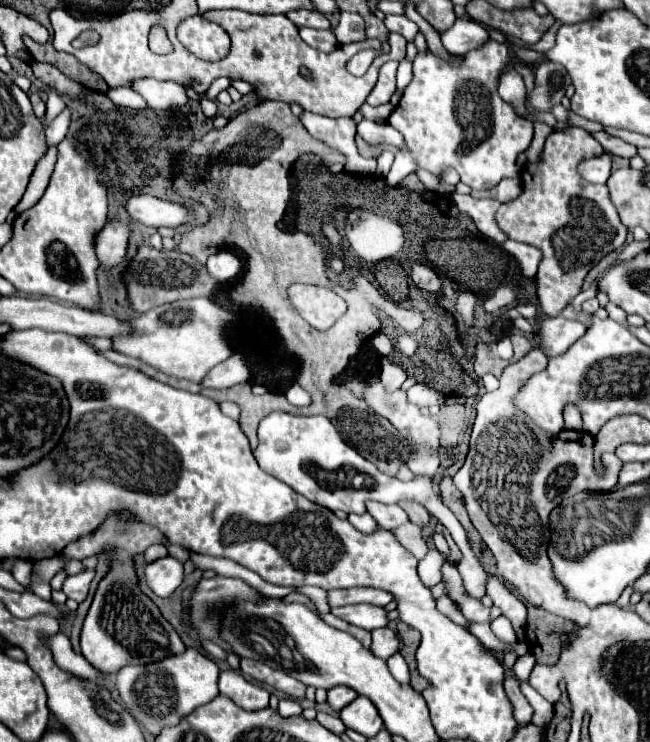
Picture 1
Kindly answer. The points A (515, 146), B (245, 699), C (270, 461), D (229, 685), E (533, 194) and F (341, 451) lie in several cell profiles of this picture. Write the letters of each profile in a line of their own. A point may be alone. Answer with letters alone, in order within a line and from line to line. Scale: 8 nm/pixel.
A
B D
C F
E

